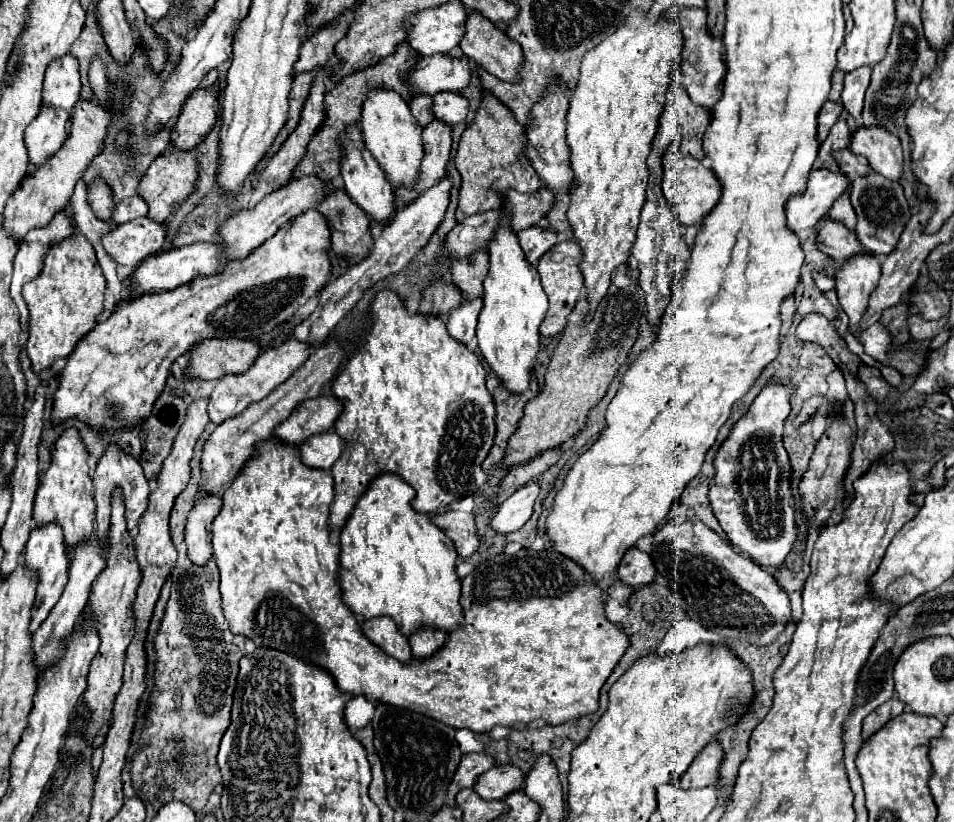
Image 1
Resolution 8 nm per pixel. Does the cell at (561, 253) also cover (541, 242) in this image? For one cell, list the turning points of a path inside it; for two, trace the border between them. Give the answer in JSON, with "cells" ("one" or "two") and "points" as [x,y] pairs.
{"cells":"two","points":[[536,267],[538,265],[538,262],[540,261],[540,258],[545,253],[548,253],[548,250],[550,250],[552,246],[555,246],[557,244]]}

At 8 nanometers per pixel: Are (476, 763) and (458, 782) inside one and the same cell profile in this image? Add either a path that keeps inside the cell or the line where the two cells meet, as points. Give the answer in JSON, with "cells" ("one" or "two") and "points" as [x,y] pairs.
{"cells":"one","points":[[479,768]]}

